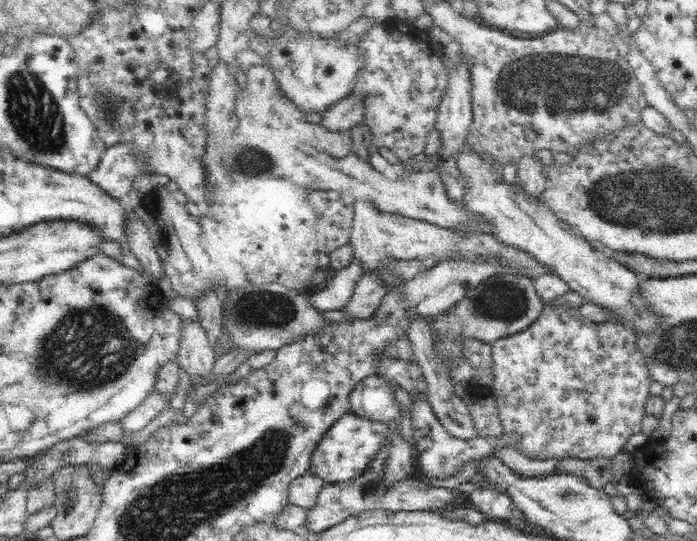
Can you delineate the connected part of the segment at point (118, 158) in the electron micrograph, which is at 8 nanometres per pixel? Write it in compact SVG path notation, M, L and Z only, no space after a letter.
M128 145L107 148L94 170L86 176L92 184L100 187L110 199L117 200L128 193L132 178L145 172L142 157L132 158Z

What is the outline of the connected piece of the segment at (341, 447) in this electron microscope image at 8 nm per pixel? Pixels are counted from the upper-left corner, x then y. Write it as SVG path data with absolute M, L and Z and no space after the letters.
M348 412L334 423L334 426L326 432L324 438L320 441L316 452L313 454L312 469L317 472L320 478L323 478L326 484L352 481L369 470L372 461L378 456L378 453L393 441L394 433L396 433L396 430L392 430L386 421L373 421Z

